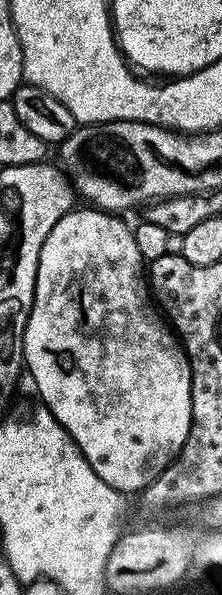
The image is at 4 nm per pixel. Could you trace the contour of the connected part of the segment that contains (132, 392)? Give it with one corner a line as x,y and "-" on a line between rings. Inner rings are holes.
73,209
50,229
50,237
42,245
42,253
38,261
34,301
28,314
28,324
24,330
24,367
32,374
32,383
40,394
39,402
47,407
48,412
68,430
68,435
76,442
78,449
86,457
86,461
114,490
143,492
148,484
154,482
161,471
172,462
176,452
182,449
192,424
192,366
184,348
165,316
154,306
150,298
150,287
142,274
142,260
138,253
138,245
134,241
134,230
123,223
121,216
99,209

